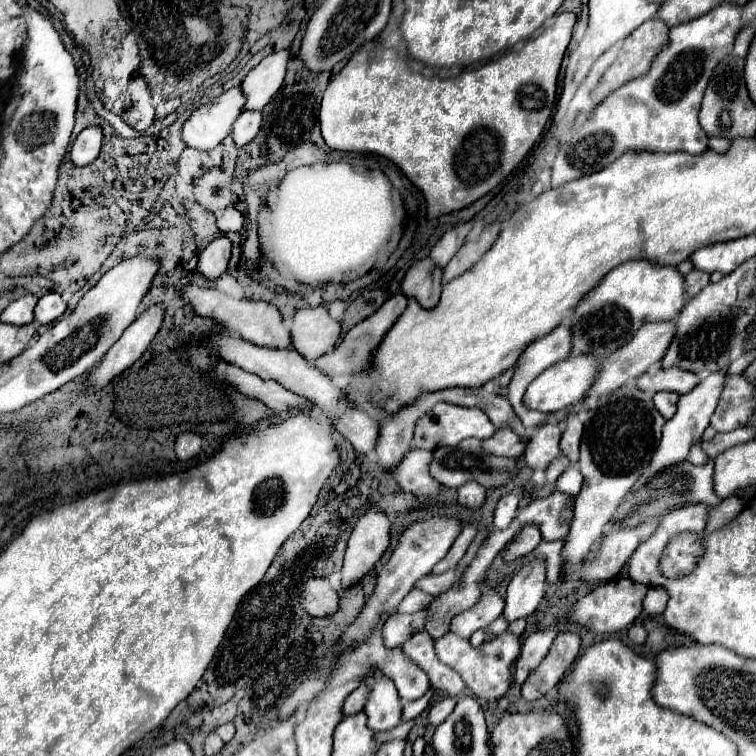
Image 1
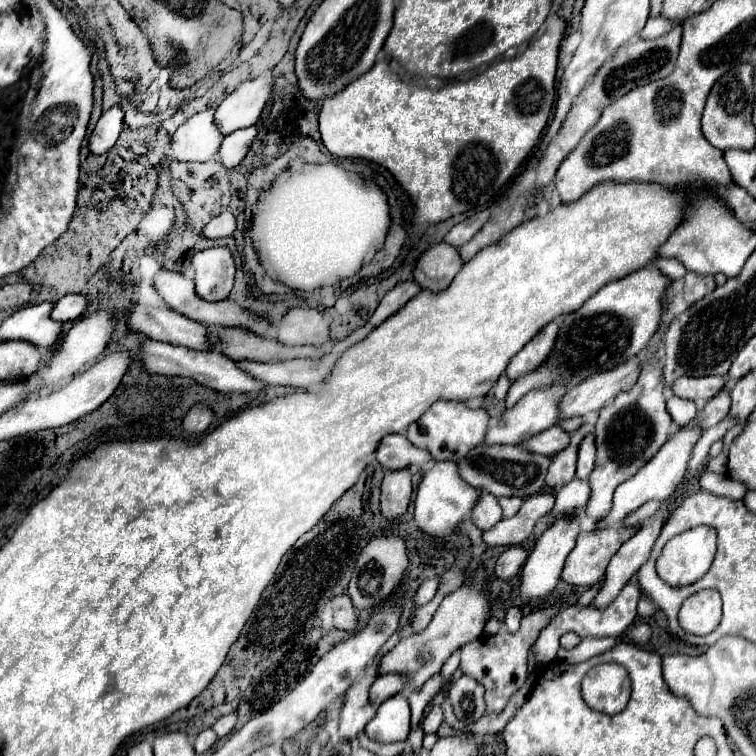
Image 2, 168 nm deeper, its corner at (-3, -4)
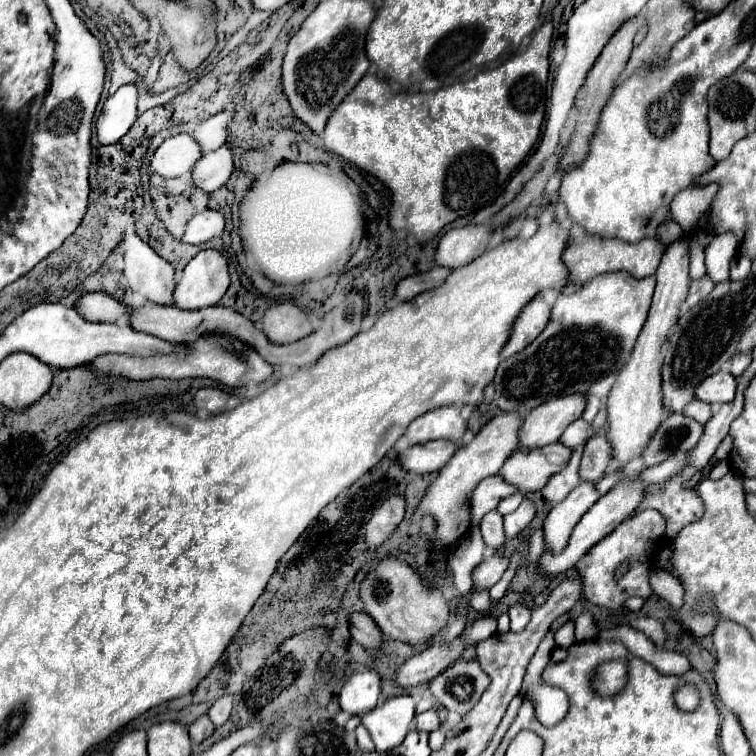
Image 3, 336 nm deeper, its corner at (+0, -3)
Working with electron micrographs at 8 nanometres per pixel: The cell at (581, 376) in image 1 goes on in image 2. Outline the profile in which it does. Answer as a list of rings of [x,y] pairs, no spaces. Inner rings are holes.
[[[536,388],[512,410],[506,410],[496,426],[486,434],[484,444],[522,444],[526,438],[554,426],[560,416],[560,396],[568,388]]]

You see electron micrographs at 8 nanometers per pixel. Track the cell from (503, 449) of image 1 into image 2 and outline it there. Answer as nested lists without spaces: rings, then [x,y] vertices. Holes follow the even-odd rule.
[[[552,426],[528,440],[524,440],[522,448],[528,450],[528,452],[536,452],[536,454],[542,454],[542,456],[552,456],[556,454],[558,450],[566,448],[568,446],[568,434],[560,428],[560,426]]]

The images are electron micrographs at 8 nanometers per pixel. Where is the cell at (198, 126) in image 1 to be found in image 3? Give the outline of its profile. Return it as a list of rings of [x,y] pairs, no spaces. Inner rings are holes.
[[[179,133],[165,139],[157,151],[151,155],[151,171],[163,179],[185,177],[193,171],[193,165],[201,157],[201,149],[189,133]]]

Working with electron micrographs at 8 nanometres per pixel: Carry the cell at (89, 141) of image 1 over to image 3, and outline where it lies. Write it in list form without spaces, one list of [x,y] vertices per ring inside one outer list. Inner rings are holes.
[[[121,85],[115,95],[111,95],[101,115],[97,117],[97,137],[103,145],[117,143],[137,119],[137,85]]]

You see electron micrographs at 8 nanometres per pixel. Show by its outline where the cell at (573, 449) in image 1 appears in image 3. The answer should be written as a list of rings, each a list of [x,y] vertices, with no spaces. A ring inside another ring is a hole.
[[[593,437],[585,445],[579,475],[583,481],[599,481],[609,467],[609,441],[605,437]]]

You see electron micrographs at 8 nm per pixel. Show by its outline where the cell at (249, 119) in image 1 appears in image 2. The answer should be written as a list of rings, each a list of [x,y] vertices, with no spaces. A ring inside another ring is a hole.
[[[256,126],[236,130],[236,132],[228,134],[222,140],[218,160],[222,160],[222,164],[226,168],[236,168],[244,160],[244,156],[246,156],[246,152],[248,152],[248,148],[250,148],[254,138],[256,138]]]

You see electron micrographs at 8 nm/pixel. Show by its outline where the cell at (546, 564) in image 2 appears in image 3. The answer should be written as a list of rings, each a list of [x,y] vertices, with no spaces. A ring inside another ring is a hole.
[[[581,481],[559,505],[551,509],[547,515],[545,529],[545,545],[551,551],[561,551],[567,545],[569,533],[579,523],[583,513],[599,499],[599,493],[591,481]]]

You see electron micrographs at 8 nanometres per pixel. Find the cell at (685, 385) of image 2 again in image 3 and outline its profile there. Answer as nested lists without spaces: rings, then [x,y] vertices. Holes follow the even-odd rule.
[[[719,371],[717,375],[711,375],[697,387],[695,397],[711,405],[721,405],[721,403],[733,401],[735,393],[737,393],[735,377],[727,371]]]

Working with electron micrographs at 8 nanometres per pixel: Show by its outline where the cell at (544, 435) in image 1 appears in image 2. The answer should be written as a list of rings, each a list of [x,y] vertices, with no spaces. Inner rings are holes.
[[[582,424],[576,432],[572,432],[572,440],[568,444],[568,448],[556,452],[556,456],[552,456],[552,464],[548,466],[548,474],[546,474],[546,484],[550,488],[562,486],[566,482],[570,482],[574,478],[576,472],[576,452],[578,452],[578,444],[580,440],[594,430],[594,424]]]

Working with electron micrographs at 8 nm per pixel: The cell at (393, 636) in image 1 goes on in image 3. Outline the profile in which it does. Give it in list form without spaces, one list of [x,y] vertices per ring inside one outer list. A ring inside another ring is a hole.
[[[355,671],[345,681],[339,703],[347,715],[363,715],[377,705],[381,693],[381,677],[377,671]]]

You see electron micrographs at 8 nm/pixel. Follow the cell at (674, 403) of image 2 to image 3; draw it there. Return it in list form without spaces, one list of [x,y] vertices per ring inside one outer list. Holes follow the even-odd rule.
[[[695,399],[695,401],[691,401],[691,403],[685,407],[685,411],[683,411],[683,413],[685,413],[685,415],[689,415],[691,419],[695,419],[697,423],[705,425],[705,423],[711,419],[711,415],[713,415],[713,405],[703,403],[703,401]]]

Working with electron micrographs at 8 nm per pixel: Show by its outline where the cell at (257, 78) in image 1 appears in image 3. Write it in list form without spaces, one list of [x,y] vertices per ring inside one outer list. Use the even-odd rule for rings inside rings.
[[[225,109],[213,117],[209,117],[207,121],[203,121],[195,131],[193,131],[193,139],[197,139],[199,147],[203,153],[215,151],[217,147],[221,147],[227,139],[227,125],[233,119],[233,111]]]

